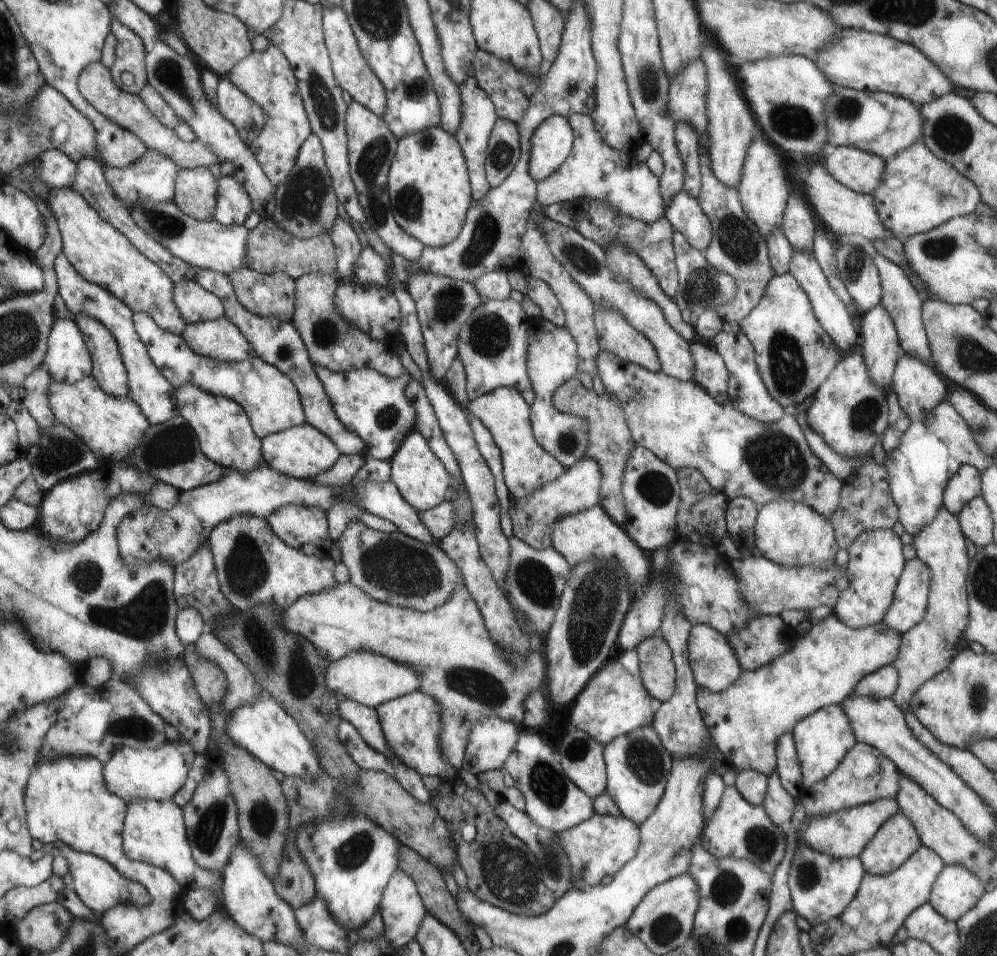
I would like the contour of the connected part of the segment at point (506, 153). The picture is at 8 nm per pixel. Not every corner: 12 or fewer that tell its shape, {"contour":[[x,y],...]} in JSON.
{"contour":[[499,118],[491,132],[485,172],[499,188],[521,160],[519,124]]}

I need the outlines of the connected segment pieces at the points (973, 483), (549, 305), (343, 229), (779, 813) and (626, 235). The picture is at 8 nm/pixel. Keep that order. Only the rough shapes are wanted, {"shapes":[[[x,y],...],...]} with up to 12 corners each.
{"shapes":[[[963,466],[945,486],[943,508],[957,516],[981,496],[981,472]],[[527,278],[527,296],[543,312],[541,318],[565,324],[559,300],[551,286]],[[339,216],[331,230],[343,282],[353,282],[359,236]],[[777,772],[769,776],[763,810],[777,826],[787,826],[797,800]],[[589,198],[545,214],[597,242],[639,256],[671,300],[677,230],[665,214],[647,224]]]}

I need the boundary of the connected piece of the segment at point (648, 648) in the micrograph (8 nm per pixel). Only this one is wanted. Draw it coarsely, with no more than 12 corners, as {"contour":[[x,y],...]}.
{"contour":[[661,634],[637,646],[645,690],[665,704],[677,690],[673,650]]}

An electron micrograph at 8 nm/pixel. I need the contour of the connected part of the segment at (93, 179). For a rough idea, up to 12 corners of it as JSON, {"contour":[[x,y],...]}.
{"contour":[[87,158],[73,188],[157,262],[175,282],[189,272],[137,224],[129,204],[109,184],[105,166]]}

